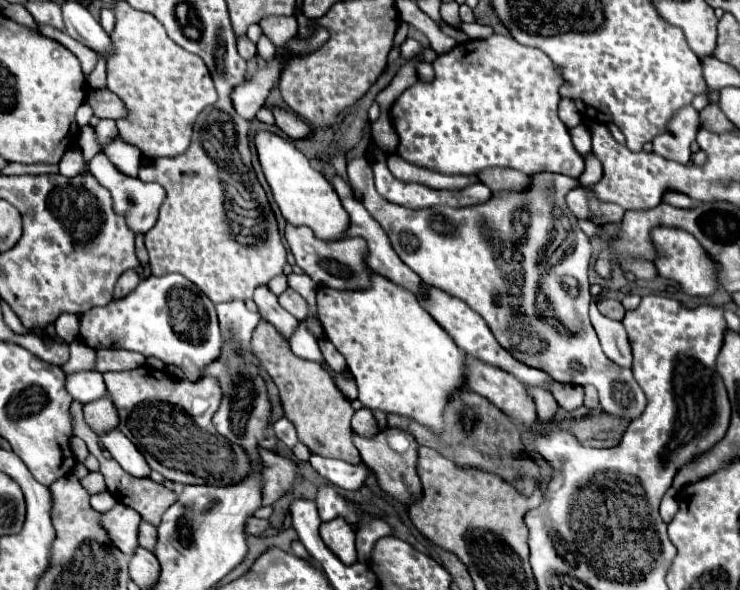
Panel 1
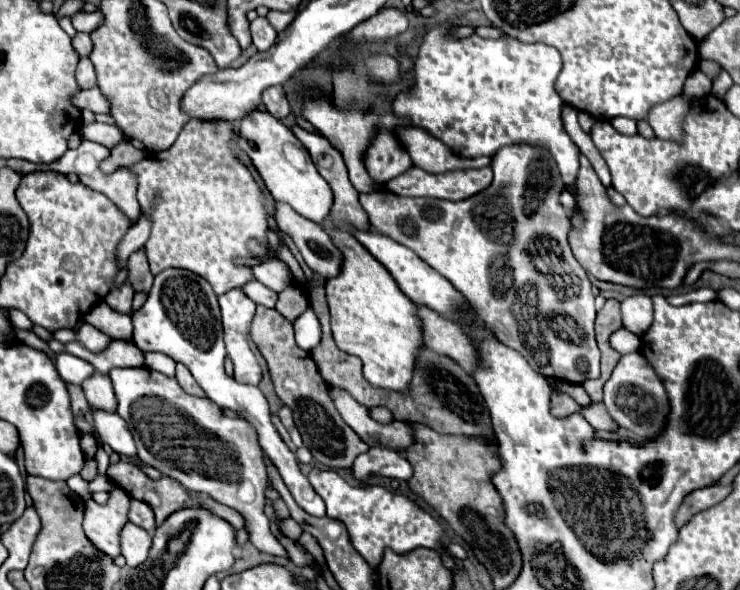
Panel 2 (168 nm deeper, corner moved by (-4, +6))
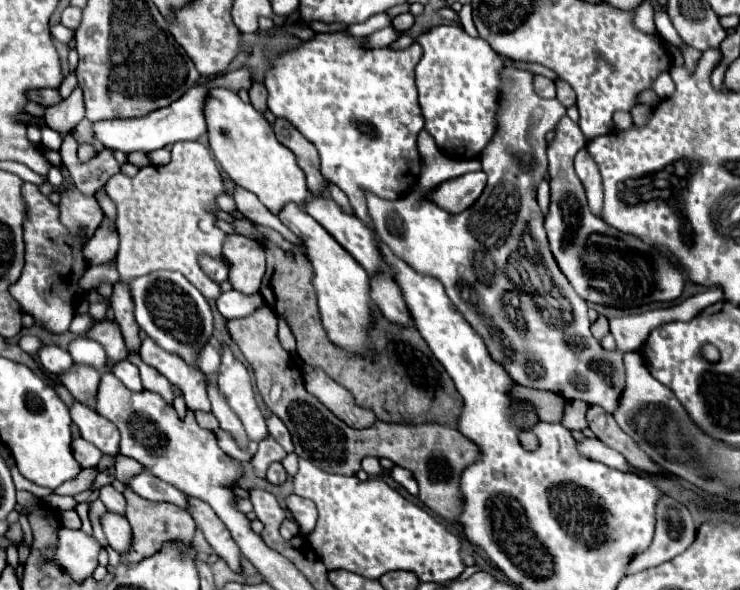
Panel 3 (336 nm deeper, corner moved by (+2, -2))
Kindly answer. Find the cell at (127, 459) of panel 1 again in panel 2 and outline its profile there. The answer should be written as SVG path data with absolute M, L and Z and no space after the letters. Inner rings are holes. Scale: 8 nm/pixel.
M93 412L93 424L97 428L97 434L101 436L103 444L109 444L121 458L135 458L137 448L135 440L125 424L125 420L115 412Z

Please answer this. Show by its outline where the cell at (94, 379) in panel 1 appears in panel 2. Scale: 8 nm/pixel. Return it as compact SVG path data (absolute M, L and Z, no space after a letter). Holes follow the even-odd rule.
M61 352L57 356L55 366L57 366L59 376L69 384L83 384L87 378L91 378L95 374L95 368L89 362L79 360L67 352Z

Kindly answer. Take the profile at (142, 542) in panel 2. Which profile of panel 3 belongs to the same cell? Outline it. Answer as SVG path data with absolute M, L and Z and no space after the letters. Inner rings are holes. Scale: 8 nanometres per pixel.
M111 510L101 514L101 528L109 540L109 546L115 552L123 552L125 548L129 548L129 540L131 540L131 528L129 522L125 520L125 516L115 514Z

